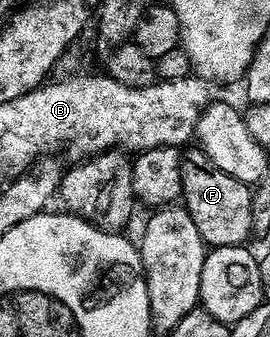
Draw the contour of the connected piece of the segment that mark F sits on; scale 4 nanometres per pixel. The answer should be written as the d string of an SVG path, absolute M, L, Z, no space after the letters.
M198 146L186 149L183 161L177 164L179 170L179 190L181 203L189 210L189 218L193 218L193 226L197 226L197 234L201 234L204 245L211 248L246 245L247 235L252 235L251 226L251 194L252 189L242 184L237 178L225 174L225 170L217 170L213 162Z

